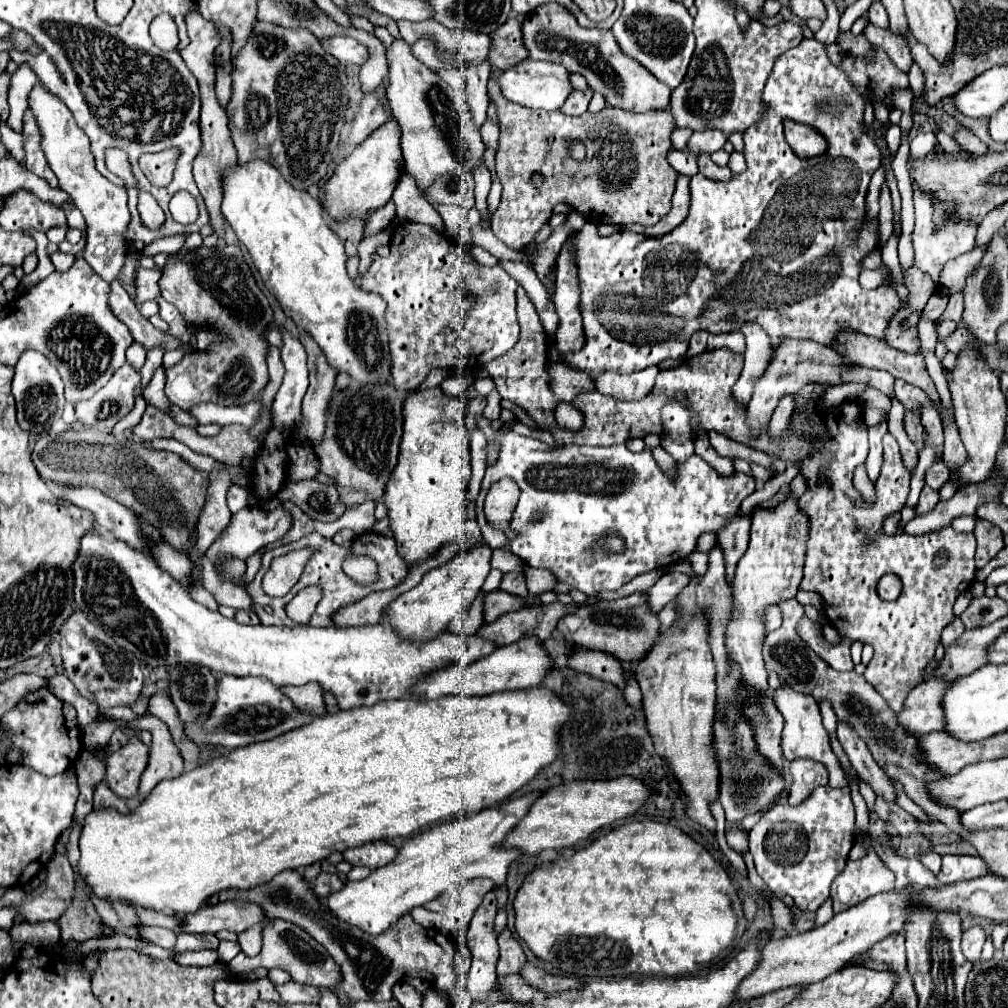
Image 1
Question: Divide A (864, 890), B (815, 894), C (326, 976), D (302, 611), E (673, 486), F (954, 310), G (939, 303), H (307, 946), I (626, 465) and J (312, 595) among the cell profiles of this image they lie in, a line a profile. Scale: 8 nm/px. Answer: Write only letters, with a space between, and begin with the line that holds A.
A
B
C H
D J
E I
F
G

